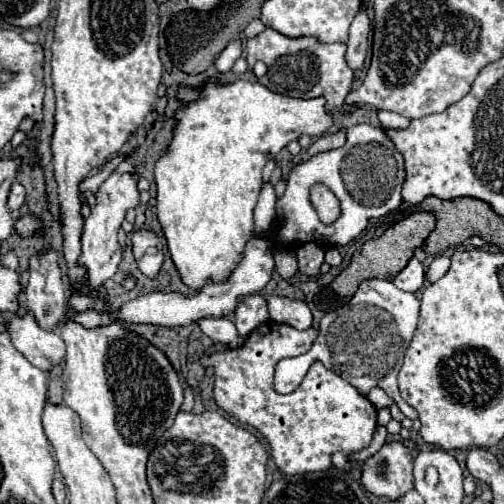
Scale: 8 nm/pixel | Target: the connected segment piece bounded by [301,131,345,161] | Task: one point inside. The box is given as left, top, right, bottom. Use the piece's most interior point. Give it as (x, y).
(333, 140)

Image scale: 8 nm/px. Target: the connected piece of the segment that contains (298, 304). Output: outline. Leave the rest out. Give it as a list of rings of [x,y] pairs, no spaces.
[[[267,297],[269,315],[277,323],[287,323],[299,331],[309,329],[313,315],[303,301],[287,299],[287,297]]]

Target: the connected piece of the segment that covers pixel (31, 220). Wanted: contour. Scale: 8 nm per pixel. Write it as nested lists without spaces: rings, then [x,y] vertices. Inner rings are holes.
[[[21,215],[15,223],[15,231],[19,233],[19,237],[33,237],[41,233],[41,219],[37,219],[35,215]]]

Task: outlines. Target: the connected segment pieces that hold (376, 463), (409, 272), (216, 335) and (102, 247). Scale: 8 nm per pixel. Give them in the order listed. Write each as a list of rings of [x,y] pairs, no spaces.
[[[387,441],[375,455],[365,459],[363,473],[361,473],[361,483],[373,495],[385,495],[391,501],[401,499],[415,485],[415,481],[413,481],[411,449],[405,443],[401,443],[401,441]]]
[[[413,257],[407,267],[393,279],[393,283],[403,289],[403,291],[417,291],[423,287],[425,283],[425,271],[423,271],[423,265]]]
[[[215,317],[201,319],[199,327],[215,343],[223,343],[223,345],[229,345],[229,347],[239,347],[239,345],[245,343],[245,337],[237,333],[235,323],[229,321],[229,319],[225,319],[225,317],[223,319],[215,319]]]
[[[117,171],[101,183],[97,191],[97,211],[91,211],[91,215],[85,219],[85,229],[83,229],[83,249],[79,263],[87,267],[87,277],[85,283],[91,287],[101,287],[107,279],[111,279],[119,267],[121,261],[121,247],[117,243],[117,231],[121,223],[125,221],[125,215],[129,209],[135,209],[139,205],[139,189],[137,189],[139,175],[137,173],[123,173],[119,175]]]

